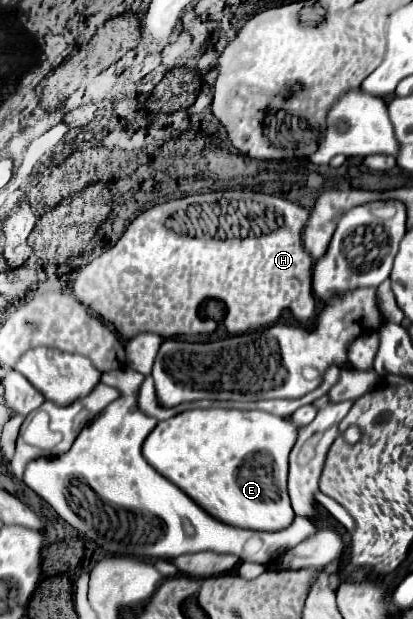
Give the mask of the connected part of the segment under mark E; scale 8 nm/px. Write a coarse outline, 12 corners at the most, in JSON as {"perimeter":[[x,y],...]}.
{"perimeter":[[313,404],[187,410],[143,456],[215,520],[281,530]]}

